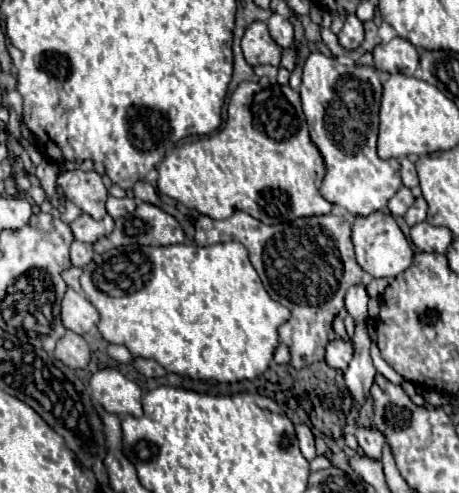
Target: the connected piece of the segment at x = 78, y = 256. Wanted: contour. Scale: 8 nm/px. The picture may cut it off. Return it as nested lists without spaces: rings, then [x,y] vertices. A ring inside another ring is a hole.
[[[78,240],[72,242],[72,246],[70,246],[70,260],[72,260],[74,266],[84,268],[92,260],[92,256],[94,256],[94,250],[92,250],[90,244],[78,242]]]

